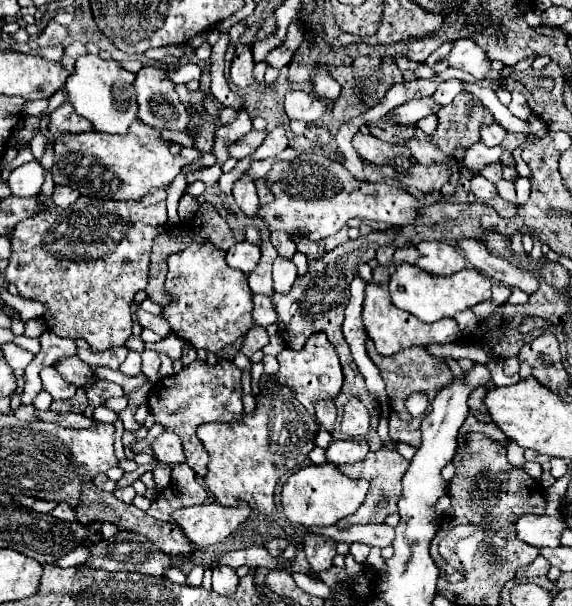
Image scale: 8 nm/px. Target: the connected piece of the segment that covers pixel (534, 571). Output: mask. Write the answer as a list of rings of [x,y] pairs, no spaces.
[[[537,556],[531,564],[521,566],[521,568],[517,570],[517,578],[535,578],[535,576],[545,576],[545,574],[549,572],[549,568],[551,568],[549,560],[543,558],[543,556]]]

